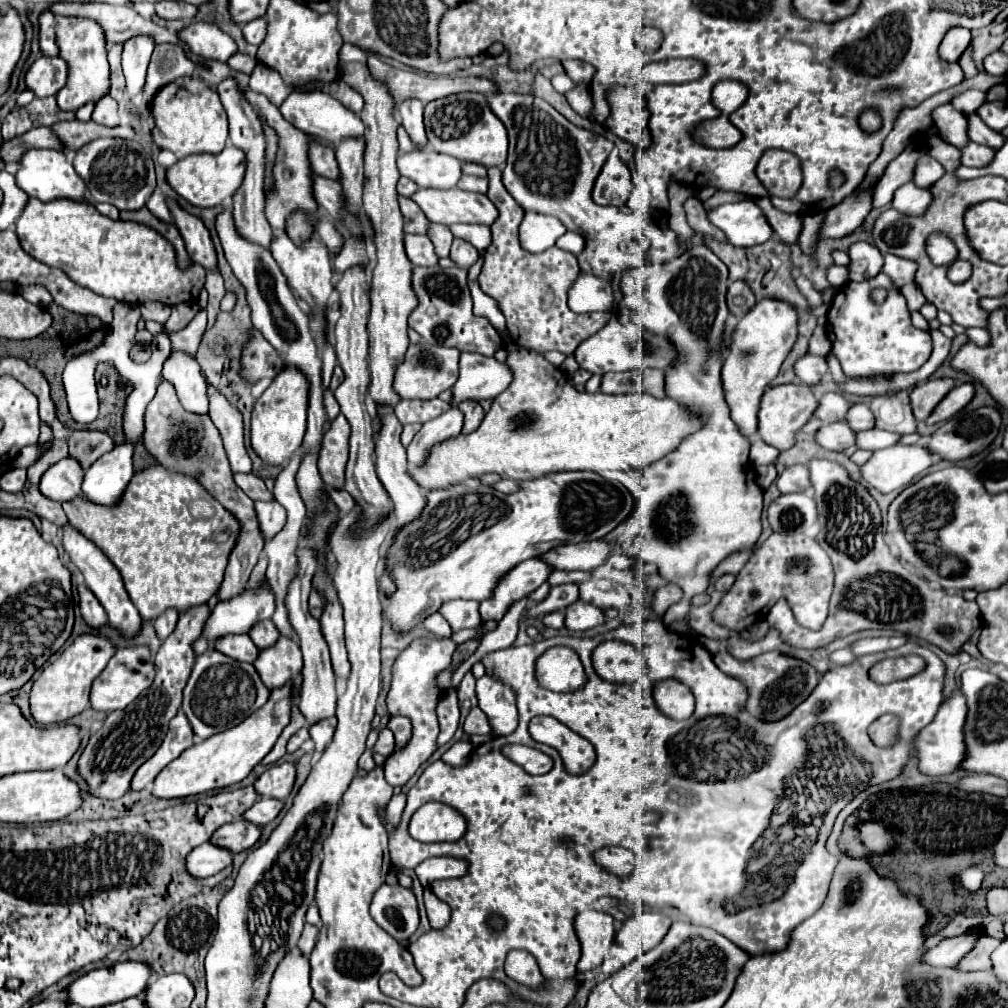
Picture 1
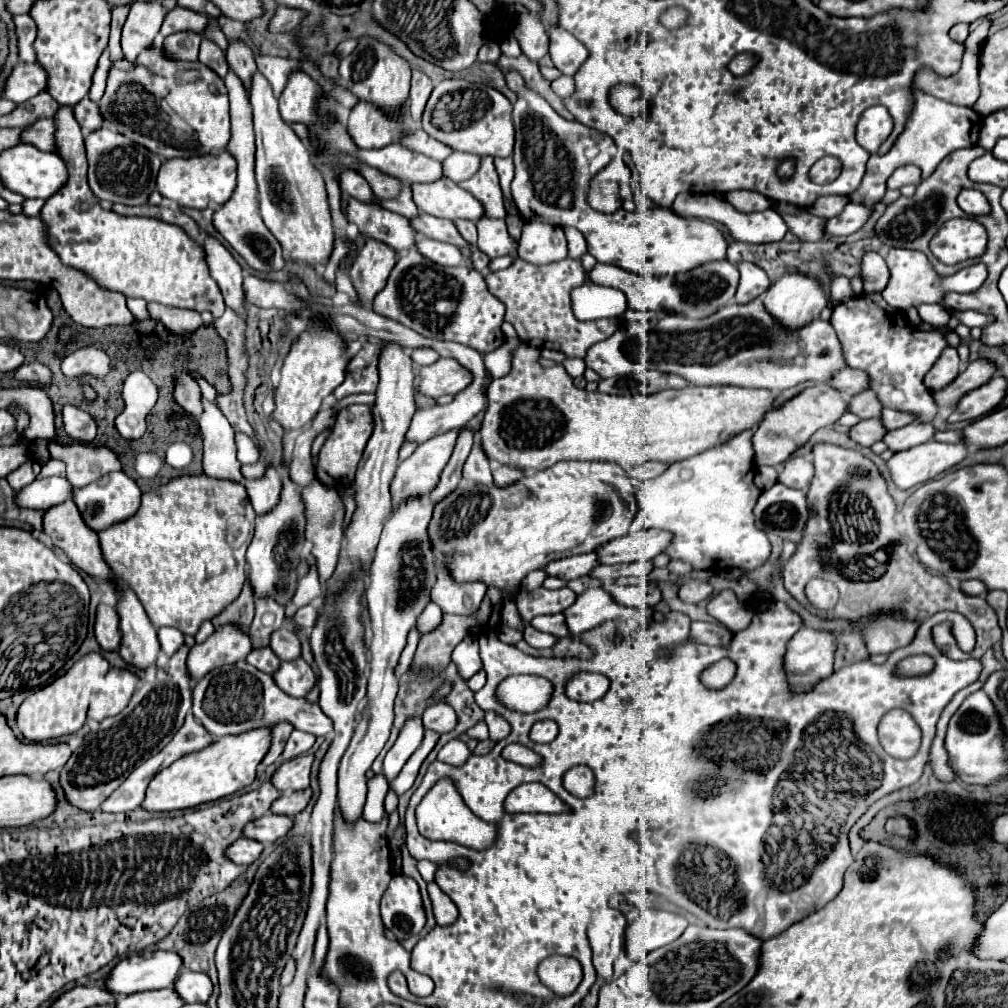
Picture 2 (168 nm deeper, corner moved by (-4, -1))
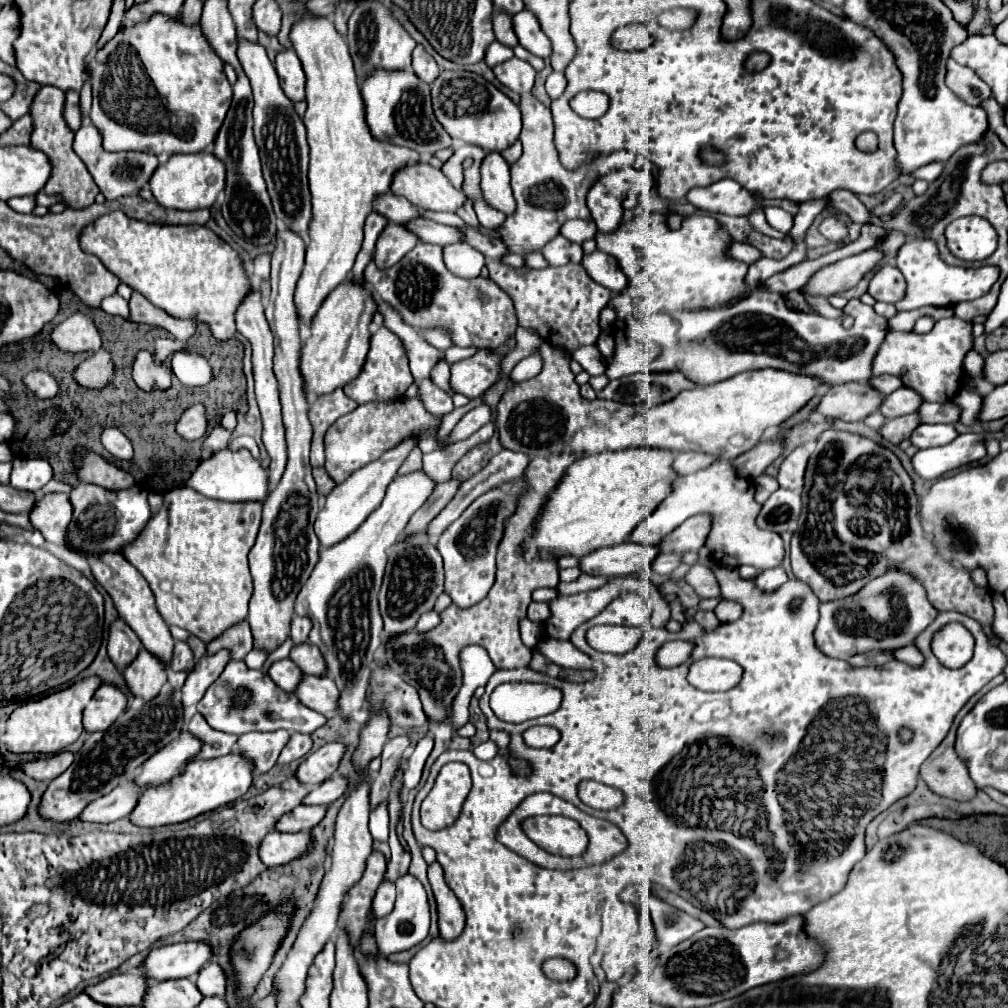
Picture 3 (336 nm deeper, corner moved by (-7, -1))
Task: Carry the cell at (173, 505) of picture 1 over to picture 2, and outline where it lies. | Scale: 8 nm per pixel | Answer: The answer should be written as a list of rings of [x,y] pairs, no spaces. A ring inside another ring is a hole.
[[[205,474],[177,476],[157,490],[145,492],[137,514],[123,524],[113,524],[105,532],[97,532],[103,560],[113,568],[115,576],[125,580],[141,600],[155,628],[173,626],[183,634],[195,636],[203,620],[211,620],[229,602],[237,598],[245,582],[245,550],[251,544],[255,528],[255,512],[241,484],[209,480]]]

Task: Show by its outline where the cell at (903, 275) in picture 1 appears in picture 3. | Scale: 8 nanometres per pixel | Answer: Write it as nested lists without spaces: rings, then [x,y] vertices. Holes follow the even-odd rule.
[[[910,240],[898,250],[896,258],[898,270],[904,274],[908,288],[906,298],[896,304],[898,310],[916,310],[922,306],[942,306],[952,308],[958,302],[974,300],[986,294],[992,284],[998,280],[1000,268],[998,266],[982,266],[982,268],[962,268],[962,266],[948,266],[938,252],[934,240]],[[974,294],[974,296],[970,296]]]

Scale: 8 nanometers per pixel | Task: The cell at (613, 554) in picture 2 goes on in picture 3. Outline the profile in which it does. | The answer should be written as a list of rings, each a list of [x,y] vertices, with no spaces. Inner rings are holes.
[[[704,514],[692,516],[670,536],[666,536],[658,548],[662,552],[676,552],[676,554],[700,550],[704,546],[704,540],[708,538],[710,528],[712,528],[712,516],[704,516]]]

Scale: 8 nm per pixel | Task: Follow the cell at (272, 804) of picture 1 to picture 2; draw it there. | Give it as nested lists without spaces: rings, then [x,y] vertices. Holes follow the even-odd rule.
[[[305,788],[301,792],[283,794],[271,804],[271,812],[273,814],[283,814],[283,816],[295,816],[307,806],[309,798],[311,798],[311,788]]]

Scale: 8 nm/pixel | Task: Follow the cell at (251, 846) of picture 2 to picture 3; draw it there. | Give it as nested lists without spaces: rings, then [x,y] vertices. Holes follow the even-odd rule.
[[[272,830],[260,846],[260,858],[266,866],[276,868],[276,866],[284,866],[284,864],[308,854],[310,846],[312,846],[310,832],[286,834],[286,832]]]

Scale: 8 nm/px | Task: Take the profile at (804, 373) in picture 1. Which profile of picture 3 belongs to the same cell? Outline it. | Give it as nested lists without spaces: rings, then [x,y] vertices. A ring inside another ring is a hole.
[[[884,374],[884,376],[874,376],[874,378],[870,380],[870,384],[872,384],[880,394],[884,392],[884,396],[886,396],[886,394],[892,394],[892,392],[898,390],[898,388],[902,388],[902,380],[896,378],[896,376],[888,376],[888,374]]]

